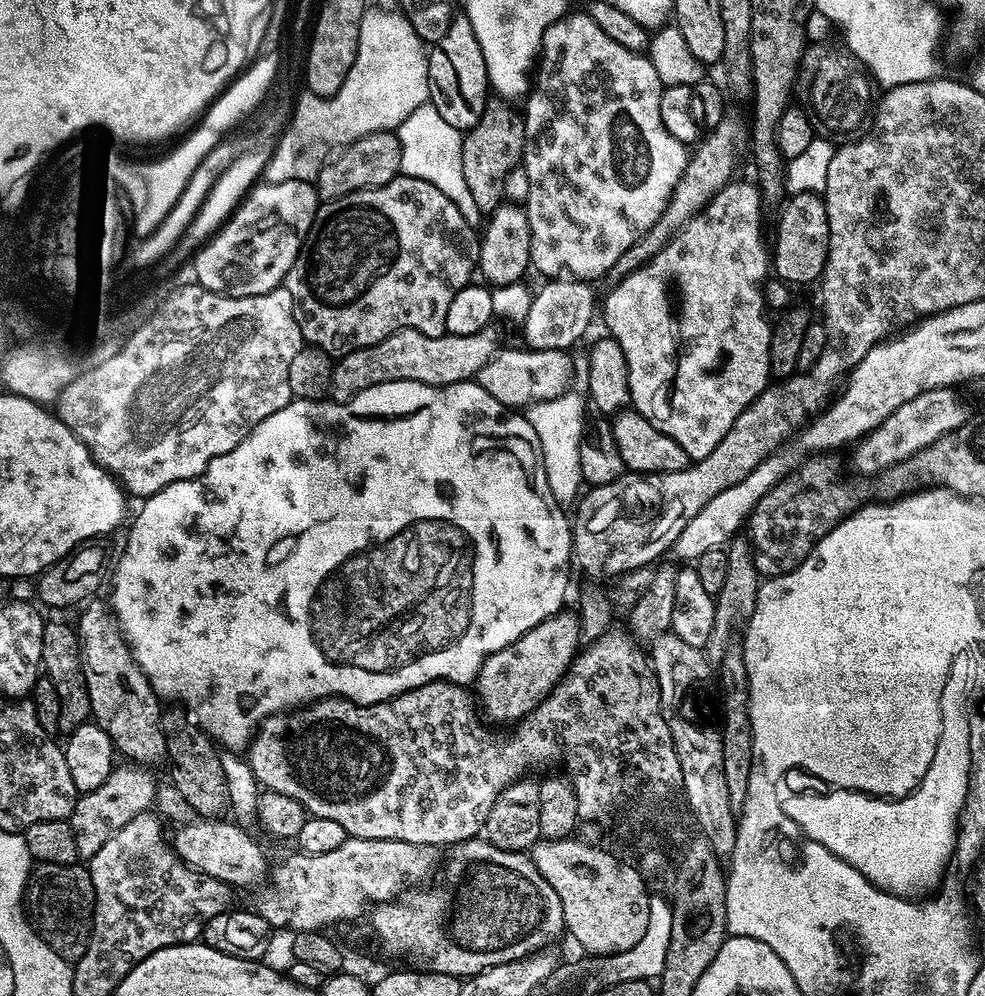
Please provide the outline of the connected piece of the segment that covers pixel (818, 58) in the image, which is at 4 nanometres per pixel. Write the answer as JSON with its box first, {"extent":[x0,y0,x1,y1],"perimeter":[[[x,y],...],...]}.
{"extent":[794,43,874,142],"perimeter":[[[809,43],[800,58],[794,85],[799,107],[810,118],[813,133],[819,139],[833,142],[844,142],[855,137],[856,129],[862,127],[867,120],[869,123],[870,113],[874,108],[874,81],[869,76],[868,69],[847,47],[839,47]]]}

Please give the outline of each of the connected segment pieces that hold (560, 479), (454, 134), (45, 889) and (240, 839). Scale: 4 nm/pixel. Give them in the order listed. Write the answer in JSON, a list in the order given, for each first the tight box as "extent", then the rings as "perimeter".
[{"extent":[526,390,586,506],"perimeter":[[[565,390],[561,396],[553,400],[537,400],[529,403],[526,408],[528,421],[530,426],[534,426],[534,434],[538,434],[538,442],[544,455],[546,482],[550,482],[550,494],[554,494],[554,498],[562,506],[568,506],[568,503],[571,505],[581,495],[580,484],[585,483],[580,461],[580,443],[584,440],[586,431],[586,423],[584,424],[586,400],[581,393],[580,397],[578,393],[572,391]]]},{"extent":[395,102,482,226],"perimeter":[[[429,102],[418,106],[418,110],[410,113],[401,122],[399,128],[395,129],[395,133],[400,139],[401,173],[414,178],[422,178],[438,186],[438,190],[442,190],[442,194],[446,194],[446,198],[450,198],[450,202],[454,202],[454,206],[462,210],[462,214],[470,223],[474,226],[479,225],[482,214],[478,210],[478,202],[474,202],[466,186],[466,174],[462,174],[464,137],[461,129],[450,126],[450,122],[446,122],[446,118],[442,118],[442,114],[438,114],[436,107]]]},{"extent":[26,863,94,962],"perimeter":[[[37,863],[31,869],[26,891],[26,912],[31,925],[64,960],[75,962],[86,954],[94,918],[94,882],[83,863]]]},{"extent":[175,818,270,886],"perimeter":[[[195,818],[188,824],[179,825],[175,830],[176,855],[195,872],[218,878],[229,886],[252,884],[265,879],[270,864],[264,861],[264,852],[256,845],[256,840],[239,823],[227,824],[224,818]]]}]

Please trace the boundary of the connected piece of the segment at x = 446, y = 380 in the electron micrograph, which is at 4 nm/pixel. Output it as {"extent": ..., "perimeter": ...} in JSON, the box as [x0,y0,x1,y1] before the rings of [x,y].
{"extent":[330,326,498,404],"perimeter":[[[489,326],[478,334],[466,334],[465,336],[449,336],[447,334],[438,338],[430,338],[418,330],[404,328],[400,332],[395,332],[386,337],[382,342],[378,342],[369,348],[346,352],[339,357],[332,366],[332,386],[330,396],[335,403],[346,404],[353,396],[358,395],[362,390],[366,390],[375,384],[389,384],[395,380],[413,380],[423,384],[457,384],[463,380],[471,380],[490,362],[492,355],[498,351],[496,344],[495,327]]]}

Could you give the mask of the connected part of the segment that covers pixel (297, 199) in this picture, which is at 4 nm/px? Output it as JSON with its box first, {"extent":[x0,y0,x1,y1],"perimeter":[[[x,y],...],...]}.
{"extent":[195,180,321,296],"perimeter":[[[291,180],[277,184],[257,183],[256,187],[241,200],[240,207],[224,221],[220,231],[195,253],[195,283],[201,288],[223,296],[266,294],[270,290],[281,287],[290,266],[296,261],[302,250],[304,239],[308,236],[308,231],[312,229],[316,210],[321,203],[315,187],[307,180]]]}

